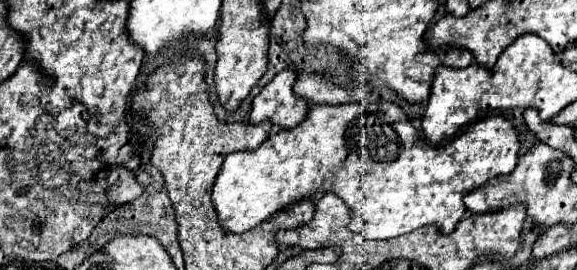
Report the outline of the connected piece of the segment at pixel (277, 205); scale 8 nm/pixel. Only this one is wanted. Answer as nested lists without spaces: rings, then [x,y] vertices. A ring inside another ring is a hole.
[[[381,99],[379,103],[311,107],[299,127],[269,135],[255,151],[229,153],[213,185],[213,203],[225,231],[245,233],[293,201],[333,191],[353,211],[349,229],[359,231],[369,239],[401,237],[427,225],[439,225],[447,235],[467,211],[461,199],[479,189],[485,181],[509,175],[517,165],[517,151],[517,131],[501,115],[487,115],[487,119],[479,119],[479,123],[473,123],[453,141],[433,147],[393,101]]]

